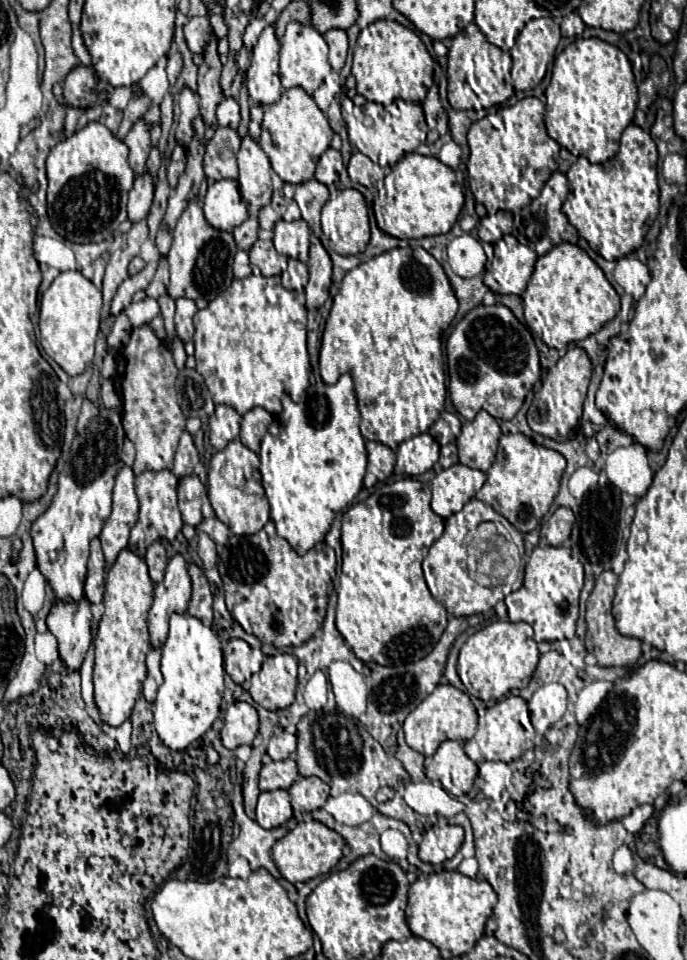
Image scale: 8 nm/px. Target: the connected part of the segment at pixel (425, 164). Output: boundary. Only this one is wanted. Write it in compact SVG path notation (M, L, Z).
M416 152L406 154L385 177L384 185L386 192L374 198L373 211L378 227L396 238L446 234L464 206L464 192L454 170L434 156L420 156Z

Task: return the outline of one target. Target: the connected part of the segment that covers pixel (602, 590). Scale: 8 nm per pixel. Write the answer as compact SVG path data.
M612 570L602 572L596 578L596 586L586 602L586 650L596 656L598 666L630 666L640 658L640 648L642 642L636 638L622 636L616 626L614 626L614 616L612 616L612 600L614 600L614 588L618 584L618 576Z

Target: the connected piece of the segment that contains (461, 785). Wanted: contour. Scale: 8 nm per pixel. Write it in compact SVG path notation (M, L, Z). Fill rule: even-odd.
M446 740L440 744L432 760L428 760L426 776L430 780L438 780L446 792L454 796L464 796L474 786L478 766L466 756L460 742Z

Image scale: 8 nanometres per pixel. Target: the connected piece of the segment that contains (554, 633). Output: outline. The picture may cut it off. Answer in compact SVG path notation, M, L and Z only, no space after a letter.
M536 546L524 574L524 588L504 598L512 622L528 622L534 628L534 640L572 638L578 618L578 594L584 584L582 564L566 546Z

